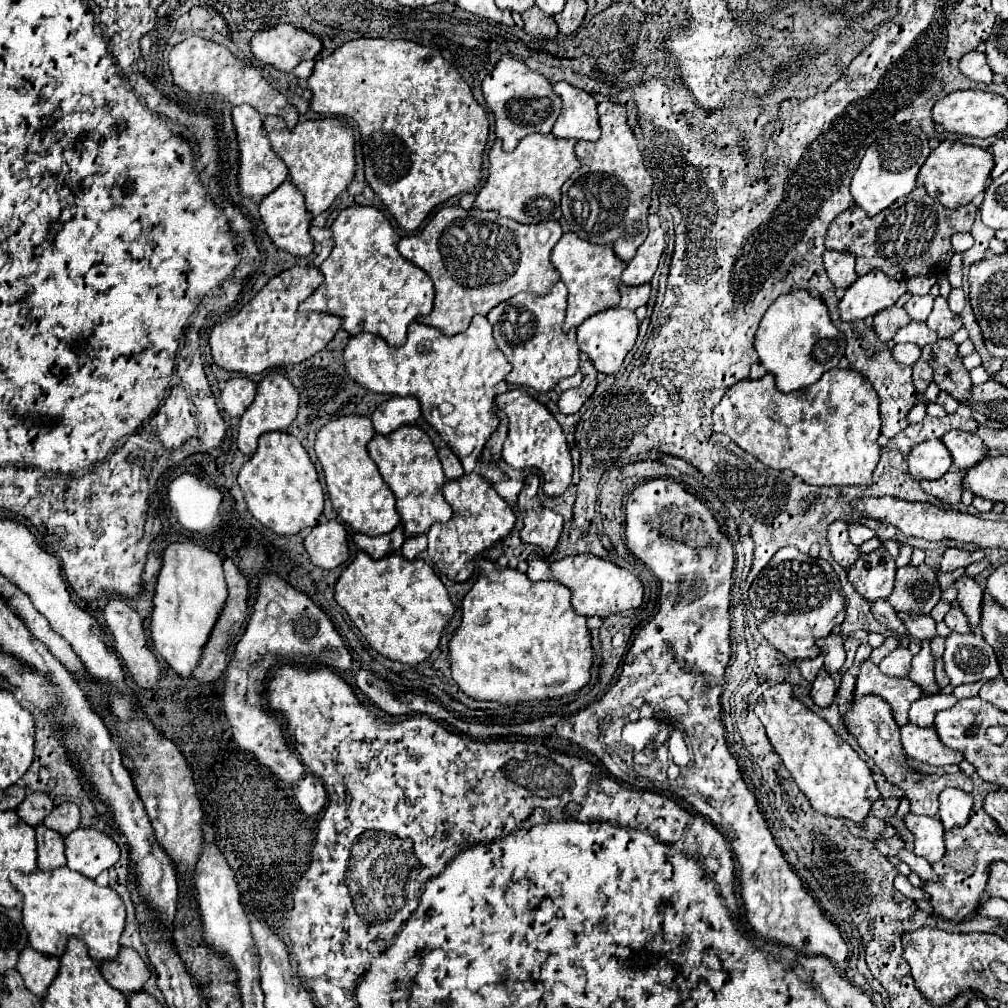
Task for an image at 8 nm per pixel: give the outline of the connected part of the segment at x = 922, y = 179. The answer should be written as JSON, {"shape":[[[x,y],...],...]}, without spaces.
{"shape":[[[941,141],[935,149],[931,149],[929,157],[919,169],[917,183],[923,185],[927,193],[947,209],[957,209],[971,203],[973,197],[983,193],[991,169],[993,169],[993,155],[987,149],[967,145],[963,141]]]}

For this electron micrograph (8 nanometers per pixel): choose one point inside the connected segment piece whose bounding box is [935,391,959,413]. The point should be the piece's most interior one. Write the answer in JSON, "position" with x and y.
{"position":[946,401]}

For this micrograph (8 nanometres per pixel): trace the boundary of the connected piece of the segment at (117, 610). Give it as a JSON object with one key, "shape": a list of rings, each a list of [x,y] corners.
{"shape":[[[111,599],[111,601],[107,603],[103,615],[105,615],[105,621],[107,621],[109,631],[111,631],[113,637],[115,637],[115,649],[117,649],[117,653],[121,655],[121,659],[123,659],[123,663],[125,663],[129,675],[133,677],[133,681],[135,681],[141,689],[145,689],[145,691],[155,691],[155,689],[159,687],[161,667],[159,667],[159,663],[157,663],[157,657],[147,649],[147,637],[145,637],[145,633],[143,633],[143,625],[141,625],[139,615],[137,615],[131,607],[127,607],[123,601],[119,601],[119,599]]]}

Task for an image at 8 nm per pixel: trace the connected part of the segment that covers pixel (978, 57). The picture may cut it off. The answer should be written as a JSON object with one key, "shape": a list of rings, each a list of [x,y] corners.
{"shape":[[[971,51],[959,61],[959,69],[965,77],[969,77],[975,83],[985,83],[989,85],[993,79],[993,71],[987,65],[987,59],[981,51]]]}

